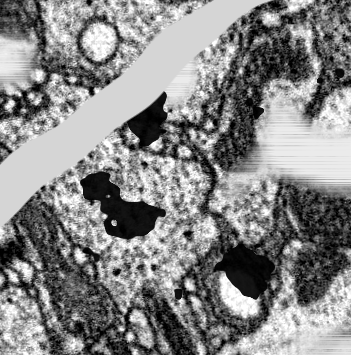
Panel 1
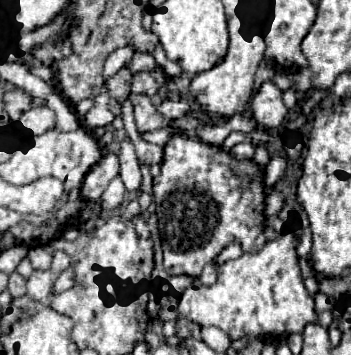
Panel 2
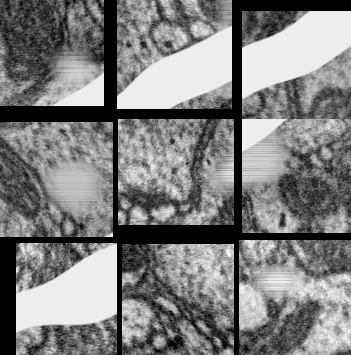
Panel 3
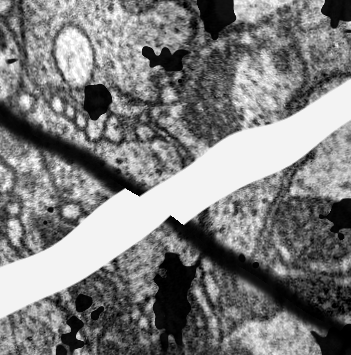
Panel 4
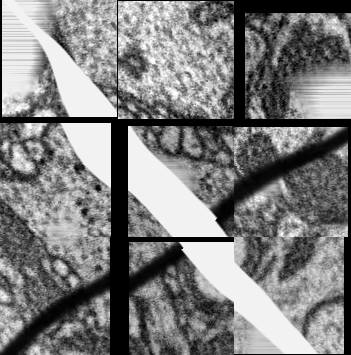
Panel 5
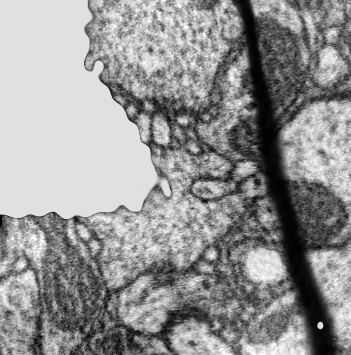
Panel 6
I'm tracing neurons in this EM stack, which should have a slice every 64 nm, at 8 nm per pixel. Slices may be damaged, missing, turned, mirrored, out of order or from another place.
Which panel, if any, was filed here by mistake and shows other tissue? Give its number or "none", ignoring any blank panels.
2

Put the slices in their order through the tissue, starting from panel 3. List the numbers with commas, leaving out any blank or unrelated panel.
3, 6, 5, 1, 4

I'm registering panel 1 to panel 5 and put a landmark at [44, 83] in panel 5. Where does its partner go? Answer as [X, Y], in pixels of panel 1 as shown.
[32, 45]

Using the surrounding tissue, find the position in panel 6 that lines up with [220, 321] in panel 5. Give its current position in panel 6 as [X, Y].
[259, 310]

